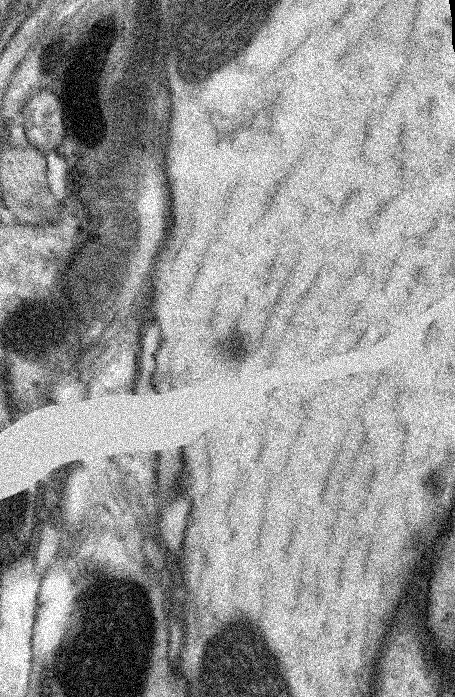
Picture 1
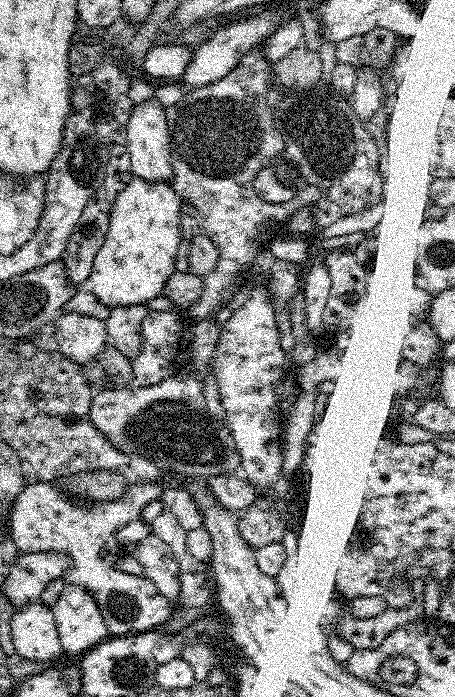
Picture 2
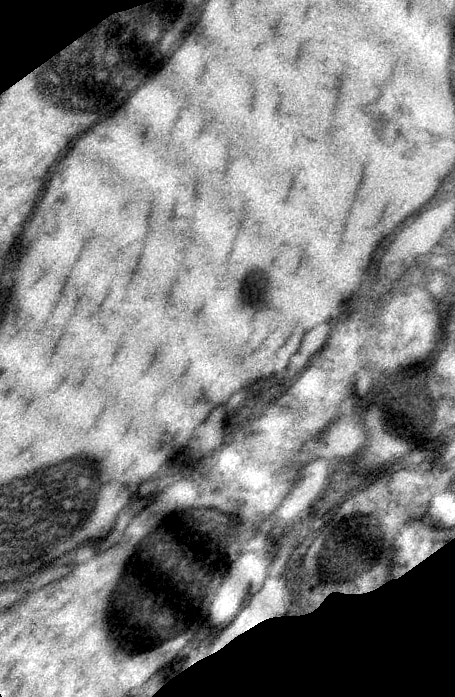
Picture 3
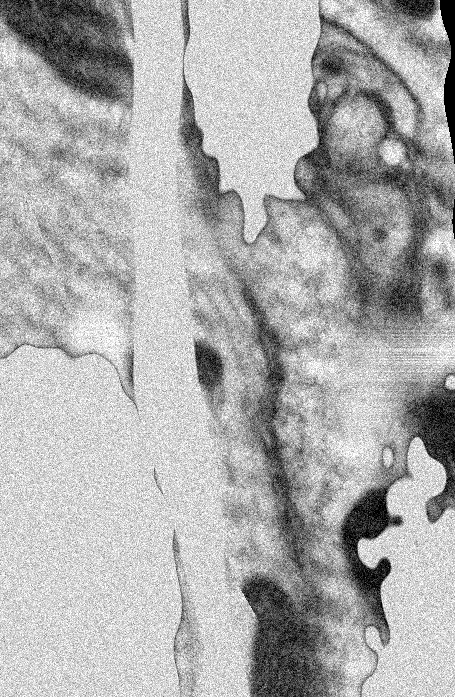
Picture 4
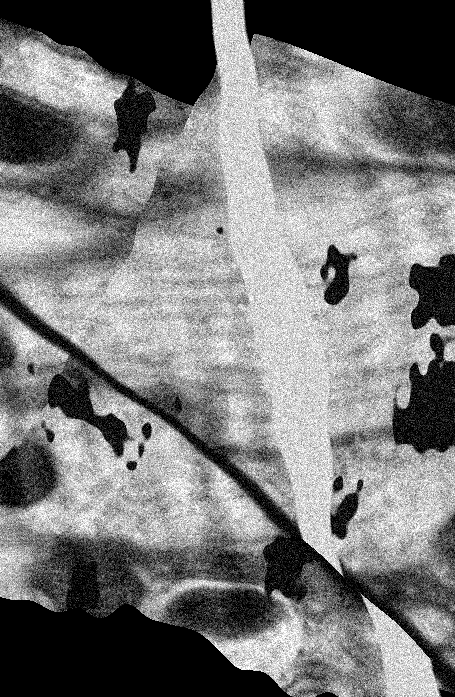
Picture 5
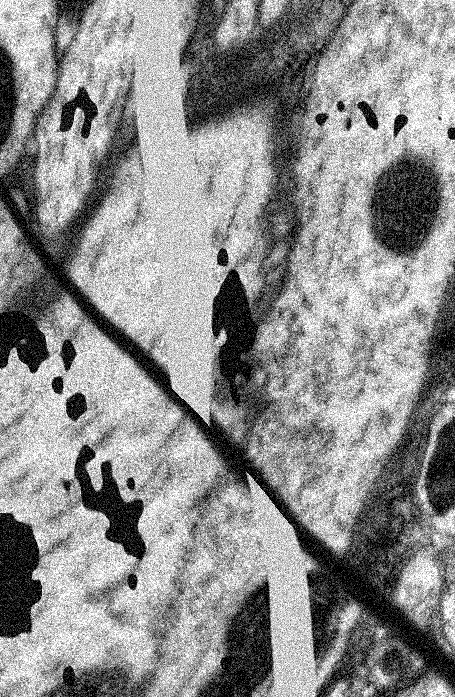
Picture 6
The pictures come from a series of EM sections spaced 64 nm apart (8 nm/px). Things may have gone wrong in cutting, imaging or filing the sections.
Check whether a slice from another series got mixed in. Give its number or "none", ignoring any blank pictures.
2

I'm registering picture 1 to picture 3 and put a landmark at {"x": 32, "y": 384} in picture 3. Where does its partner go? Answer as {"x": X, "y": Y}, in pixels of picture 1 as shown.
{"x": 337, "y": 595}

